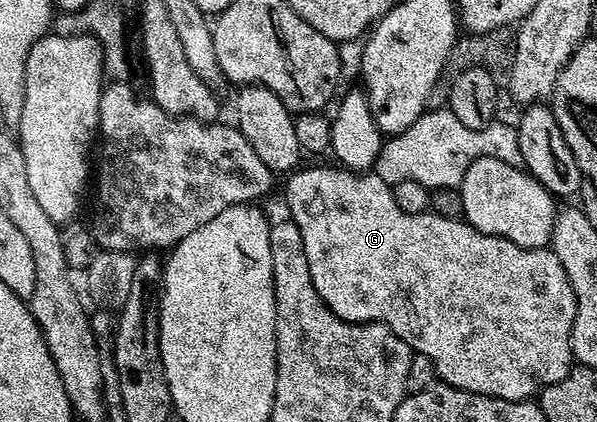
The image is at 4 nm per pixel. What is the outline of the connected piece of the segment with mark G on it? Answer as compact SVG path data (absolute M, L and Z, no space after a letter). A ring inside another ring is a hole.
M314 165L311 169L305 167L299 168L297 171L291 172L285 178L286 181L286 205L290 208L288 213L289 220L296 223L296 227L300 231L300 239L304 239L304 255L308 259L308 271L312 275L312 283L316 287L316 291L320 295L320 299L324 299L324 303L334 312L340 319L345 321L375 321L377 325L386 325L396 334L404 343L408 343L408 347L414 352L424 355L428 359L432 359L432 367L436 367L438 372L438 381L443 385L451 385L457 389L463 389L469 393L479 393L480 395L488 395L489 397L499 397L500 399L508 399L509 401L524 401L533 398L535 394L546 388L547 385L556 383L560 379L564 379L564 375L568 375L572 368L572 354L570 351L570 336L572 335L572 323L574 316L578 313L578 304L574 298L574 292L570 286L568 275L564 271L564 267L560 263L560 259L549 248L545 249L525 249L516 243L512 243L503 237L496 235L488 235L481 233L476 227L472 227L465 219L444 219L440 215L432 212L425 213L409 213L408 211L400 211L400 207L396 207L396 199L394 198L392 187L377 176L374 171L355 171L345 167L335 167L330 165Z

